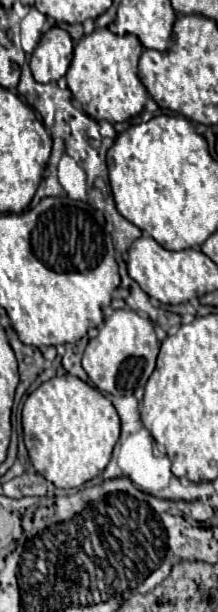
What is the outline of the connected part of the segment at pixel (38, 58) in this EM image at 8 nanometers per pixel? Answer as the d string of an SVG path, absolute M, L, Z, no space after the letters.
M52 27L42 35L42 41L32 53L30 69L38 83L58 81L66 75L68 65L72 61L72 37L60 29Z

